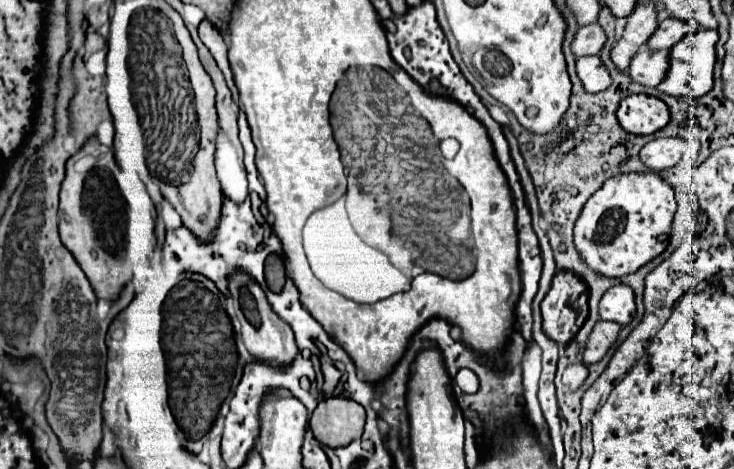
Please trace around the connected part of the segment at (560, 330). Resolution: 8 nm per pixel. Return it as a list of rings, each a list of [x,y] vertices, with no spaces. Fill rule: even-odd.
[[[558,270],[550,292],[542,300],[542,328],[548,338],[568,344],[588,318],[588,286],[572,274]]]

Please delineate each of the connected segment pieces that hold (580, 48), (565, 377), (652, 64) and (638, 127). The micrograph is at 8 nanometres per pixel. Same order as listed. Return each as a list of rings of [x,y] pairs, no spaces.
[[[598,22],[582,26],[572,42],[572,52],[576,56],[588,56],[588,54],[600,54],[602,46],[606,42],[606,32]]]
[[[570,364],[564,374],[562,374],[562,382],[570,388],[570,390],[576,390],[588,376],[588,368],[584,364]]]
[[[642,48],[634,58],[628,68],[630,76],[644,84],[656,88],[660,80],[664,80],[668,72],[668,62],[670,62],[670,50],[650,50]]]
[[[632,94],[620,102],[618,120],[630,134],[654,134],[668,124],[670,110],[660,98]]]

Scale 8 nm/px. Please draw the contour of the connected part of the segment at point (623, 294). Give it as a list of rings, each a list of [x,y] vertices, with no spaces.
[[[626,284],[612,286],[600,300],[600,318],[626,326],[636,314],[634,290]]]

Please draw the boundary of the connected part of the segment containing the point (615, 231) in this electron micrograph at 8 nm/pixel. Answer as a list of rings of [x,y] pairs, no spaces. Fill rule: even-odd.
[[[654,172],[620,174],[606,180],[586,202],[574,228],[574,244],[592,270],[618,278],[636,272],[666,250],[674,214],[674,190],[664,178]]]

